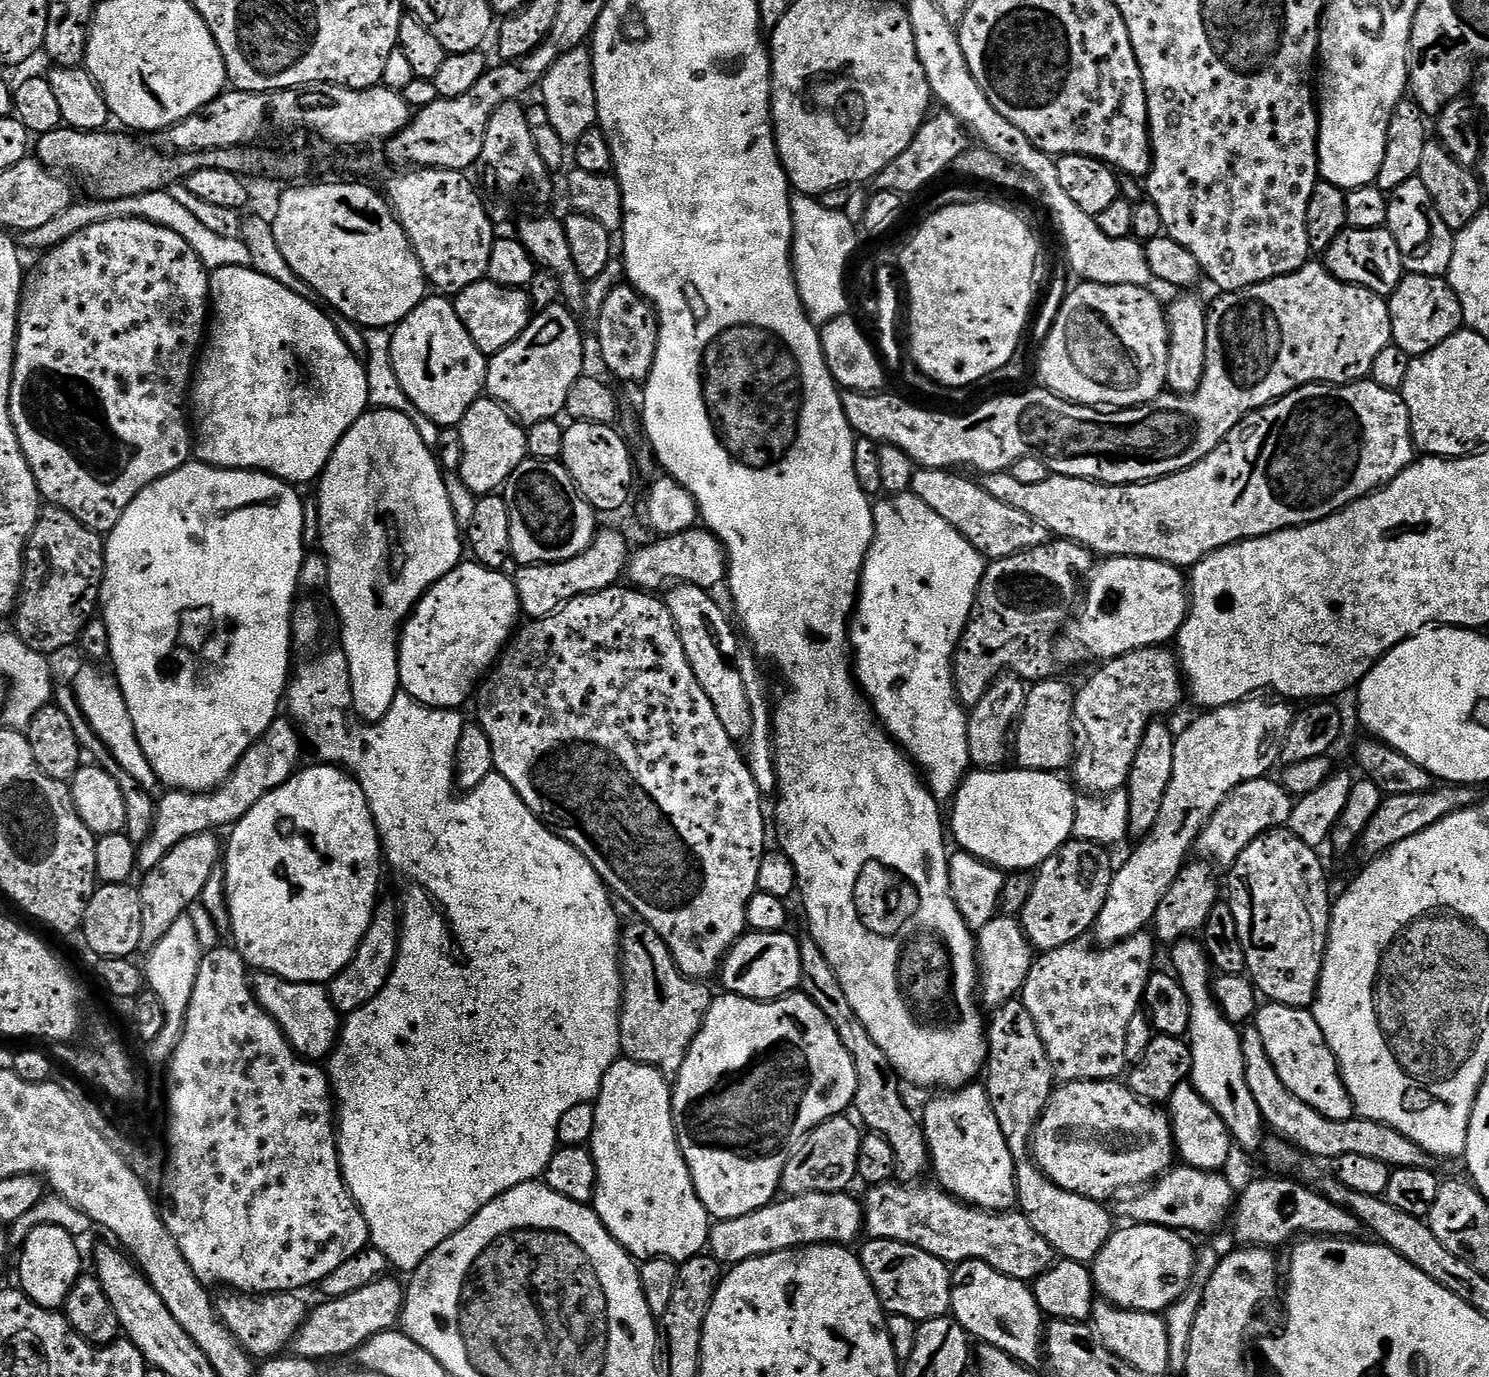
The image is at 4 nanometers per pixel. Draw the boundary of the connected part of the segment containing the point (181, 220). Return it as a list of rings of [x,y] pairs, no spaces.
[[[169,191],[151,192],[150,194],[135,196],[134,198],[121,198],[114,200],[93,199],[94,202],[74,202],[58,218],[46,222],[37,230],[21,233],[18,238],[19,245],[23,249],[49,251],[62,243],[66,238],[88,229],[98,222],[110,220],[144,219],[154,222],[156,225],[166,226],[185,238],[186,242],[195,253],[203,260],[205,268],[209,271],[216,271],[220,268],[247,268],[251,267],[252,259],[250,250],[247,250],[243,239],[226,238],[204,224],[184,203],[172,196]]]

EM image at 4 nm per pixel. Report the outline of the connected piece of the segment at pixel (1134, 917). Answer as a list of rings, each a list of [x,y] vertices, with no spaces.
[[[1264,698],[1239,700],[1236,704],[1222,706],[1199,713],[1200,717],[1175,737],[1174,770],[1170,786],[1162,798],[1162,810],[1158,810],[1158,822],[1154,822],[1152,831],[1139,841],[1140,844],[1128,856],[1124,865],[1117,867],[1112,874],[1110,894],[1102,906],[1094,925],[1094,936],[1100,939],[1101,945],[1107,946],[1125,940],[1134,933],[1147,929],[1156,919],[1156,911],[1174,878],[1178,878],[1180,869],[1189,859],[1188,851],[1193,851],[1200,831],[1210,822],[1210,818],[1222,806],[1222,802],[1240,784],[1251,780],[1262,780],[1269,775],[1275,760],[1282,756],[1284,740],[1294,719],[1294,708],[1288,702],[1267,704]]]

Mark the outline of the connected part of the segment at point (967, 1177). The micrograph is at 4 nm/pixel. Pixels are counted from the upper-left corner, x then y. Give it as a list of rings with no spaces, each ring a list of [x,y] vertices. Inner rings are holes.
[[[973,1082],[933,1096],[936,1097],[924,1108],[924,1116],[922,1112],[922,1127],[928,1143],[930,1168],[933,1173],[936,1171],[939,1187],[957,1200],[974,1208],[983,1208],[985,1212],[1009,1211],[1017,1203],[1016,1163],[1006,1146],[1006,1138],[1002,1138],[1002,1126],[998,1126],[998,1118],[994,1118],[994,1106],[990,1106],[987,1087]]]

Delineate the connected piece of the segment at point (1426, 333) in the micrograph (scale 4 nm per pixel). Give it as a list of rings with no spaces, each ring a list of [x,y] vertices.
[[[1405,275],[1391,296],[1387,297],[1390,310],[1390,326],[1392,327],[1392,344],[1401,348],[1411,357],[1421,356],[1438,342],[1446,342],[1455,332],[1461,331],[1464,324],[1462,306],[1448,285],[1447,279],[1439,276]]]

